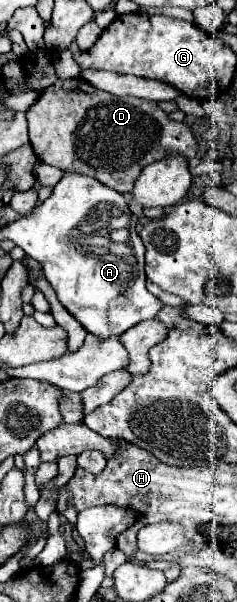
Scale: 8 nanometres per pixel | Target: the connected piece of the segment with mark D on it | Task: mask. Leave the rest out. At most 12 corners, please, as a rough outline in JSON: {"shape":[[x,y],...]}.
{"shape":[[83,78],[27,110],[39,160],[121,194],[147,164],[197,158],[159,104]]}

